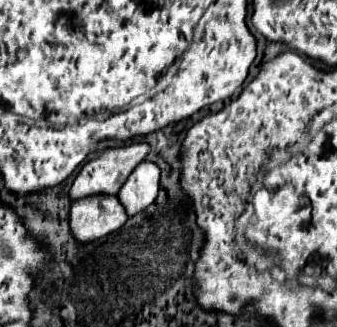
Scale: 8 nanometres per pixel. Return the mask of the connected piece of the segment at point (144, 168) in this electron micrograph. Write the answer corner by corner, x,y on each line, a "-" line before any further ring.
142,161
132,171
128,183
118,193
118,201
124,205
128,217
144,211
148,205
156,201
158,179
160,179
160,169
150,161

